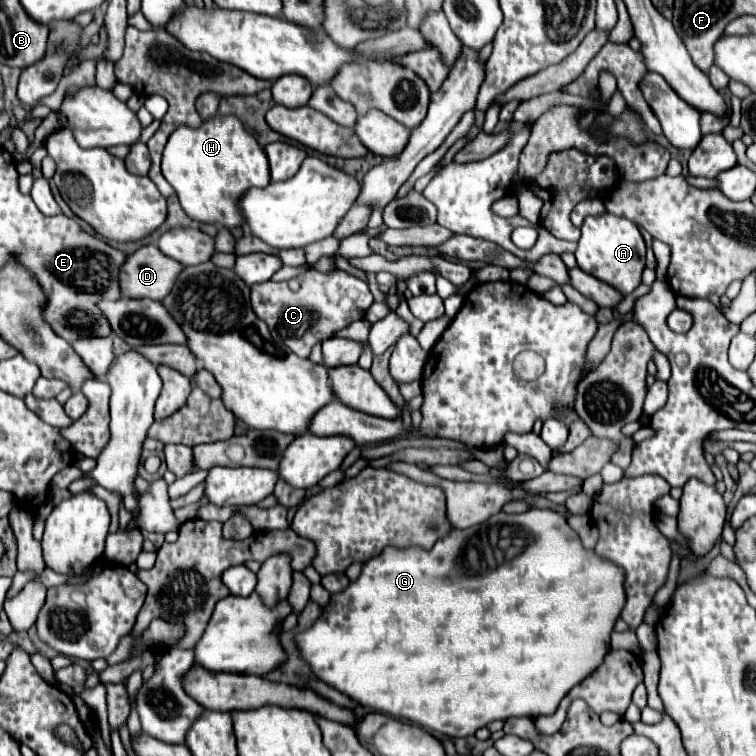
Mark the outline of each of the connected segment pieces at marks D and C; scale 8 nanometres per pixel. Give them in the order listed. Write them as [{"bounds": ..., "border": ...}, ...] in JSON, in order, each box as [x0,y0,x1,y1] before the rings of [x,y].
[{"bounds":[119,246,181,300],"border":[[[141,246],[119,268],[121,296],[161,300],[171,290],[181,268],[179,262],[165,256],[157,246]]]},{"bounds":[251,268,373,358],"border":[[[311,268],[287,282],[269,280],[251,286],[251,306],[255,314],[267,322],[275,342],[289,346],[301,358],[309,358],[315,344],[329,340],[351,322],[361,320],[371,304],[373,294],[369,286],[343,270],[325,274]]]}]

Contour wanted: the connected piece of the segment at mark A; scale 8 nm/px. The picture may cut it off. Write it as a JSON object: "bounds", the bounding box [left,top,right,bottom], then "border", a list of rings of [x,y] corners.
{"bounds":[575,212,645,296],"border":[[[605,212],[603,216],[585,218],[581,226],[581,240],[575,250],[577,266],[597,280],[613,286],[623,296],[631,294],[641,284],[641,274],[645,270],[645,242],[639,228],[621,216]]]}

